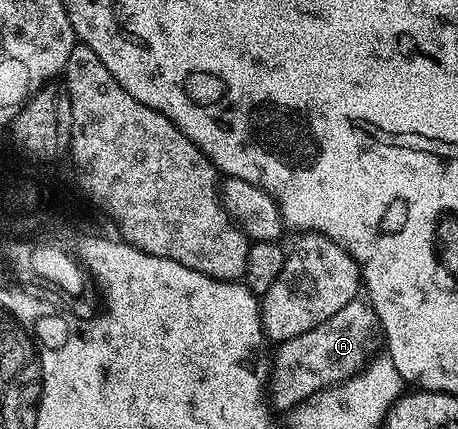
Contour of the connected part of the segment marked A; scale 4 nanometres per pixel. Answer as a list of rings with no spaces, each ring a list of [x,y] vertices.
[[[357,299],[346,303],[338,315],[330,315],[326,323],[318,323],[318,327],[306,331],[306,335],[294,335],[294,339],[279,342],[270,361],[271,404],[277,410],[292,411],[307,397],[331,389],[334,385],[343,385],[368,365],[368,352],[375,337],[377,340],[376,312],[367,300]]]

